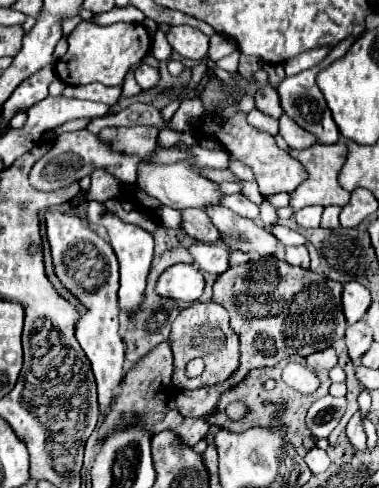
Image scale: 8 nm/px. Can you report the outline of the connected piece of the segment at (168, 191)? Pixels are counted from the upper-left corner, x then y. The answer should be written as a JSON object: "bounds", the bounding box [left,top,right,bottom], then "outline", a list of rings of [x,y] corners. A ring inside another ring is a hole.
{"bounds":[136,163,224,209],"outline":[[[140,163],[140,175],[136,181],[148,195],[156,197],[158,201],[162,201],[166,207],[172,209],[208,209],[208,207],[220,207],[222,205],[222,197],[224,193],[218,189],[216,183],[192,173],[192,169],[188,169],[188,165],[180,163],[180,165],[154,165],[154,163]]]}

